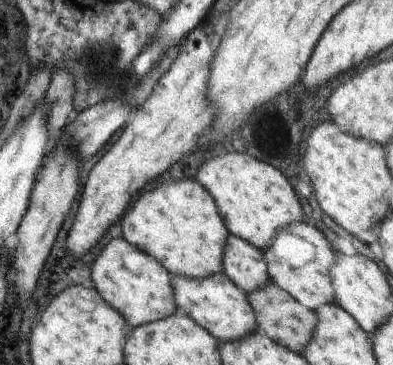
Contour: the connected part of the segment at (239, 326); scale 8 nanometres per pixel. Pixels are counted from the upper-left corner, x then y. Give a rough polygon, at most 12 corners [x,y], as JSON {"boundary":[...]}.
{"boundary":[[224,272],[175,275],[178,312],[218,342],[257,330],[245,293]]}

